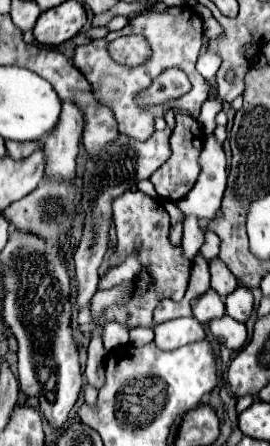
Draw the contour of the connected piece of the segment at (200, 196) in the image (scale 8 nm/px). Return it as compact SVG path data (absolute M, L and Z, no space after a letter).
M213 136L205 140L199 164L201 164L201 174L195 186L183 200L177 202L177 206L183 214L193 214L199 218L213 220L221 206L221 198L227 182L225 152Z

